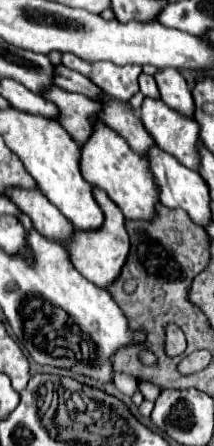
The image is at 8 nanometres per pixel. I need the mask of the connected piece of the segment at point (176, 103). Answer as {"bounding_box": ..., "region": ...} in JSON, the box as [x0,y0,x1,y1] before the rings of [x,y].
{"bounding_box":[156,68,194,116],"region":[[[160,68],[156,74],[156,84],[160,90],[160,98],[174,110],[180,110],[182,114],[192,116],[194,112],[194,100],[190,94],[190,88],[186,84],[186,80],[182,78],[182,74],[178,70],[166,70]]]}

